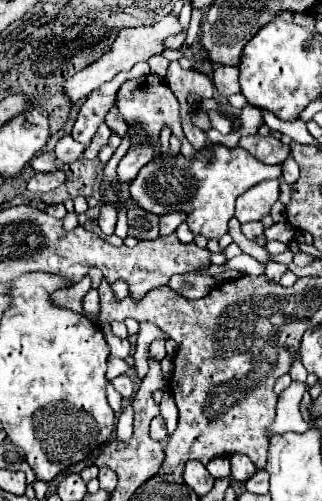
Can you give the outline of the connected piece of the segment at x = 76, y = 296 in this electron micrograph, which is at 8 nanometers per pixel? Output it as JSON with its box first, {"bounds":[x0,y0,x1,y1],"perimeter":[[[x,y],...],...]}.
{"bounds":[54,280,92,312],"perimeter":[[[80,280],[78,284],[70,286],[70,288],[64,288],[64,290],[58,290],[54,298],[58,298],[62,302],[62,306],[66,308],[72,308],[74,312],[82,312],[82,298],[84,294],[90,290],[92,282],[90,280]]]}

